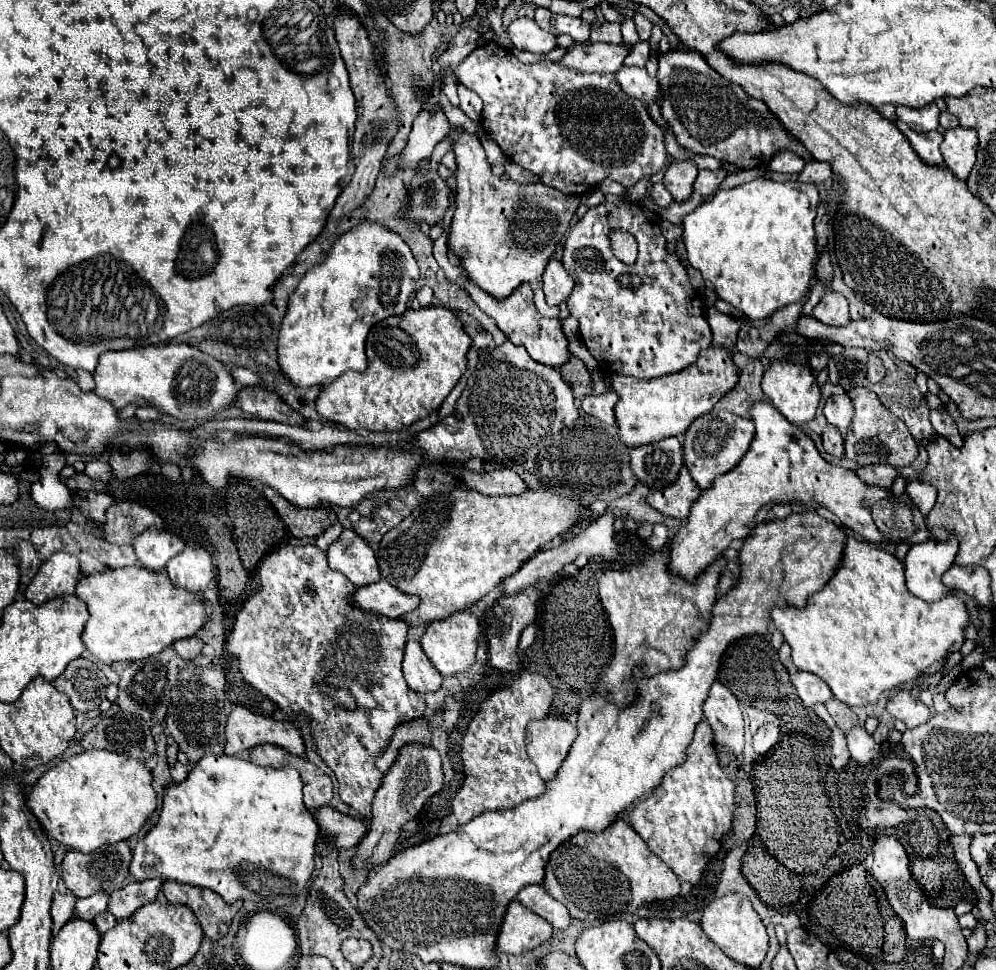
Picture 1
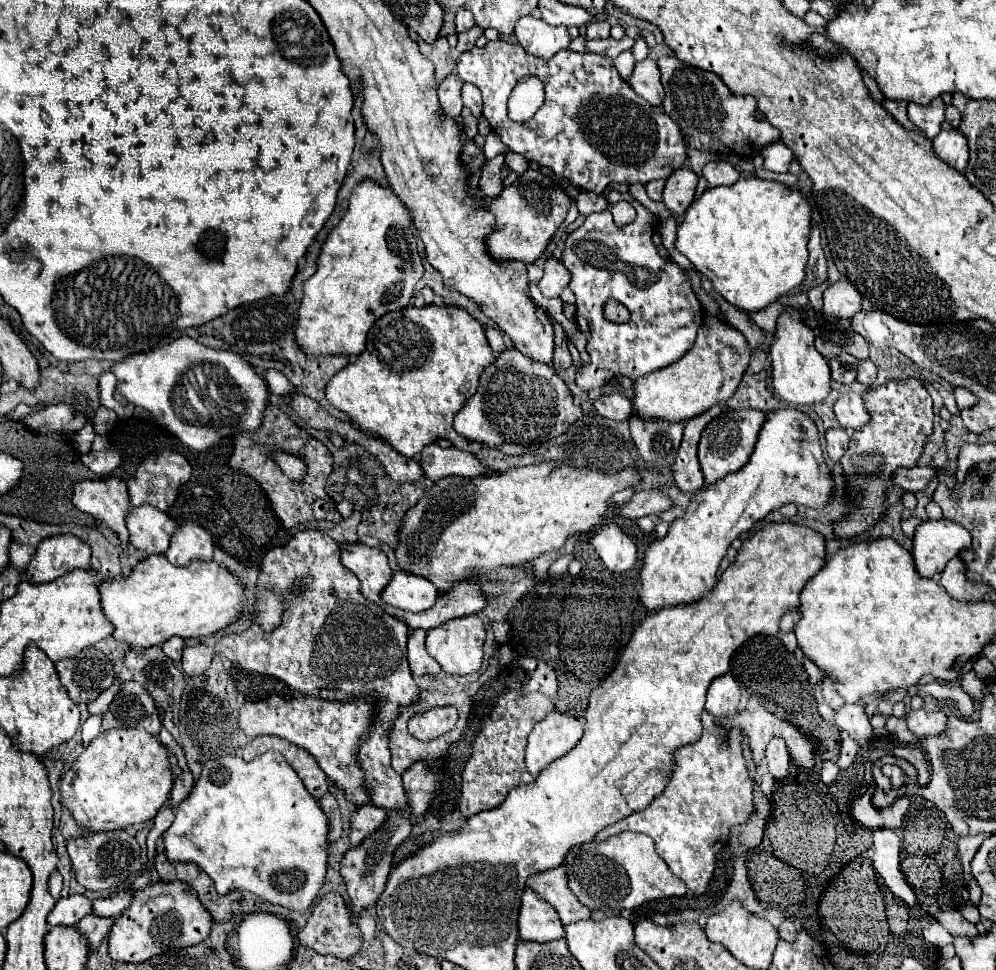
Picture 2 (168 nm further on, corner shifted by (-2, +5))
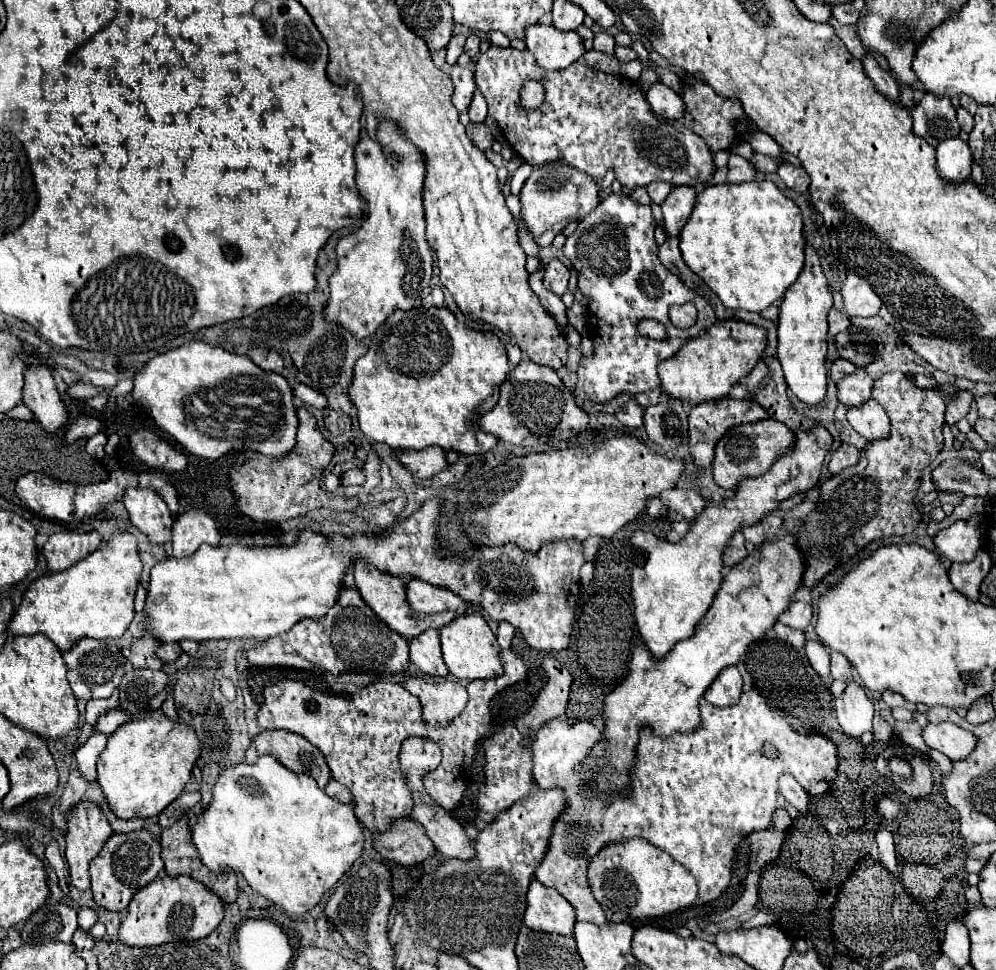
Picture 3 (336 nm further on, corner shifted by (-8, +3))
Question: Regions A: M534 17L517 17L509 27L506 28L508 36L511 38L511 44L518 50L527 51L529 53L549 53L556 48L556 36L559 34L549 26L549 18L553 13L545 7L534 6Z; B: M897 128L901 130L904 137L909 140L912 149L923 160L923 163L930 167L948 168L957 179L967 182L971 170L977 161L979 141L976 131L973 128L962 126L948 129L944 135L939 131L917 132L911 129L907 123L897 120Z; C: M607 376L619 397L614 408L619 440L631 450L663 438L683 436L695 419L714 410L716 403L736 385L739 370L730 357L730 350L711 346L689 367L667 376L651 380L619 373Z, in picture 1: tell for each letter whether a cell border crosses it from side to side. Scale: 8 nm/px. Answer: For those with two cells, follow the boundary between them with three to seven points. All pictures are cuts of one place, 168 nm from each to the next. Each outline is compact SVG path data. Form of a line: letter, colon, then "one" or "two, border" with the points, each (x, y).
A: two, border (534, 18), (542, 28), (556, 35)
B: two, border (944, 135), (939, 150), (946, 167)
C: one

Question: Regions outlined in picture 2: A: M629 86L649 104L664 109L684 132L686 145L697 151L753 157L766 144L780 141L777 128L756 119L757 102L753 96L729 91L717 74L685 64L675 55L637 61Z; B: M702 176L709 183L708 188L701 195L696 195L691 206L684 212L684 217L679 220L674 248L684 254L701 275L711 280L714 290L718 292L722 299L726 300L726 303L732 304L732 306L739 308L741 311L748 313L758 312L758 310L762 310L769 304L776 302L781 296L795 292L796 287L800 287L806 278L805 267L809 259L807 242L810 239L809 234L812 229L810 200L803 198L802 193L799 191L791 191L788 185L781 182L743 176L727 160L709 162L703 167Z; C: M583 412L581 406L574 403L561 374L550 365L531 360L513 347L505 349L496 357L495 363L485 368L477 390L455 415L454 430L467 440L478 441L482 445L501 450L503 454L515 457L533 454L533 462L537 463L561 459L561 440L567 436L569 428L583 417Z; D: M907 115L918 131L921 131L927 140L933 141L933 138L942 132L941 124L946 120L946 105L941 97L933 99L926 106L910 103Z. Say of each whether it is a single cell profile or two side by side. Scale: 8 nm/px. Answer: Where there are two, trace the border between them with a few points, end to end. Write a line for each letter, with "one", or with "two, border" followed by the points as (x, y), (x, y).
A: two, border (656, 59), (660, 82), (664, 89), (661, 107)
B: two, border (742, 176), (728, 185), (721, 184), (708, 187)
C: one
D: one

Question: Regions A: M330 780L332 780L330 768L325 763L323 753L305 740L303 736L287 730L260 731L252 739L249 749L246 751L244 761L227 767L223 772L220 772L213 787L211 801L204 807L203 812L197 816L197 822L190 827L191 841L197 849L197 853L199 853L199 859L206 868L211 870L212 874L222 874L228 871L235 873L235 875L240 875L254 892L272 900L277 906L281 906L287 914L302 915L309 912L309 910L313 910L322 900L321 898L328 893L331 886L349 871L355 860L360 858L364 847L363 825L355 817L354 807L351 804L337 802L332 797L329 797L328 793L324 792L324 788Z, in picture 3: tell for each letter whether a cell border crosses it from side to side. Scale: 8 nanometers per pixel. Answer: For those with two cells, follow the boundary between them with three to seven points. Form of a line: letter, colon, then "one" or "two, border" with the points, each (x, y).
A: two, border (244, 761), (253, 763), (261, 755), (268, 753), (292, 771), (307, 773), (323, 789)

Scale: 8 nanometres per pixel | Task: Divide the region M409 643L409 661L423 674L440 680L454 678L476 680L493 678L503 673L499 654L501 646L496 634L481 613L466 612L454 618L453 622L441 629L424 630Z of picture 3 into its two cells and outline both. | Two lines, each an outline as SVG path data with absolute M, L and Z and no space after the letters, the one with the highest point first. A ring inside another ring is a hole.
M466 612L454 618L453 622L438 629L442 648L443 661L449 670L449 678L461 680L476 680L493 678L503 673L499 654L501 646L496 634L481 613Z
M438 629L424 630L409 643L409 661L423 674L440 680L449 678L449 670L443 661Z

